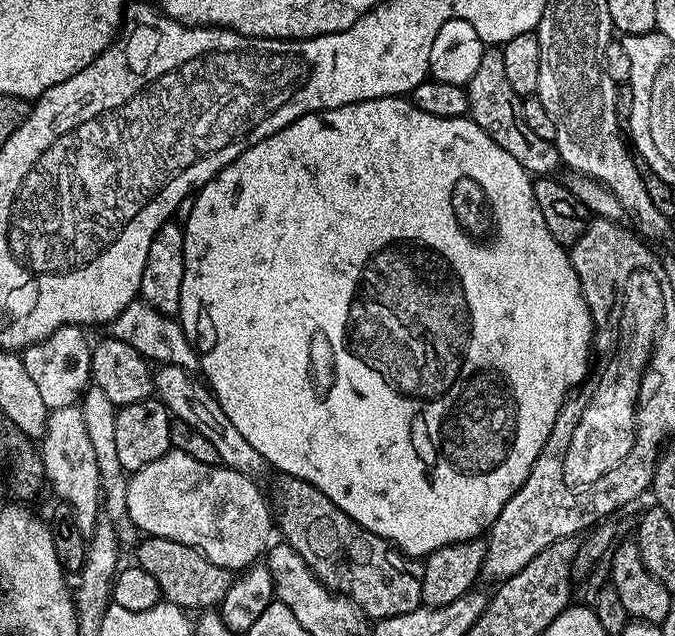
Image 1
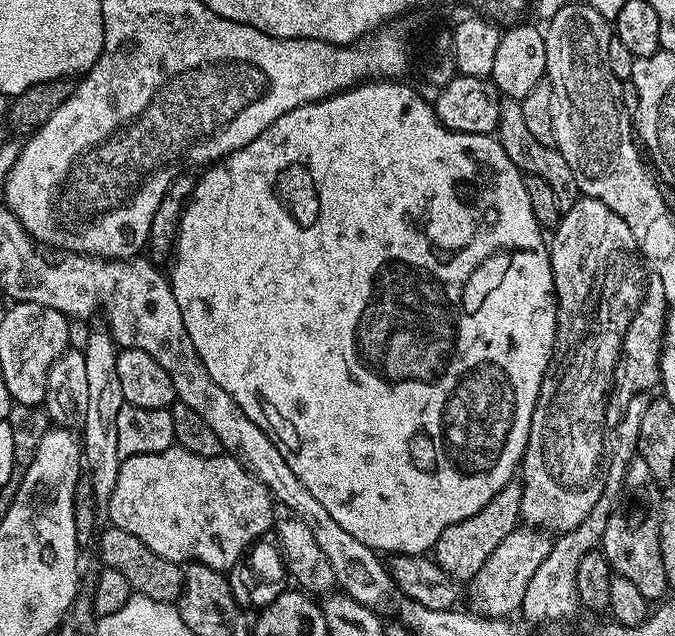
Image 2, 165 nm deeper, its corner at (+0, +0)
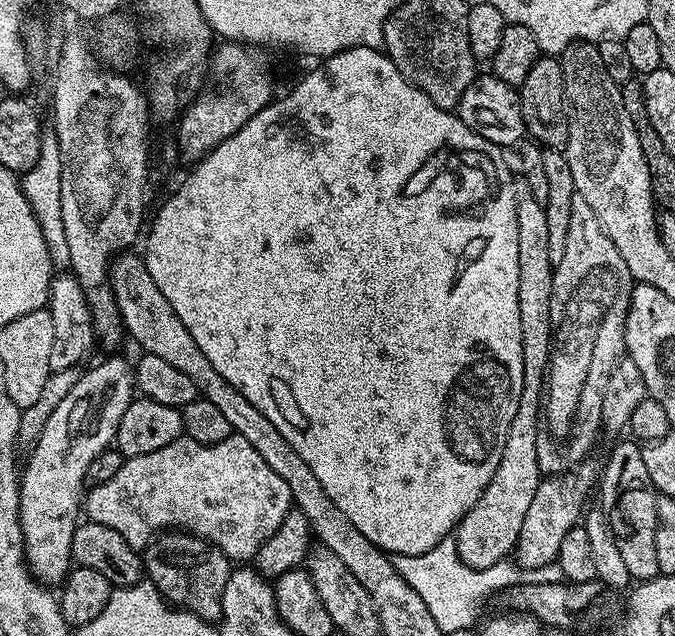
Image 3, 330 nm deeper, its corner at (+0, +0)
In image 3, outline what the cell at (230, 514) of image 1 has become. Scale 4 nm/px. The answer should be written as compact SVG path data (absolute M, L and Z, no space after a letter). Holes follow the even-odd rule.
M235 434L217 444L199 444L183 435L170 442L170 446L154 450L154 454L127 457L122 470L118 470L110 482L91 485L82 500L83 515L91 523L118 530L134 549L147 548L148 543L162 532L179 530L215 544L232 562L248 562L255 558L262 542L282 526L282 518L286 518L293 507L290 486L262 462L262 454L258 454L246 438Z

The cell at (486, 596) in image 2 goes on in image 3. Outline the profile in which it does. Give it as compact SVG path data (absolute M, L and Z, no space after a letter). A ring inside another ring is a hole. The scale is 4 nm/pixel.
M583 460L569 472L559 472L557 476L541 479L538 490L534 490L534 499L526 510L526 518L522 521L522 530L514 549L515 563L521 569L551 565L558 554L558 546L562 546L562 538L566 538L566 534L570 534L570 530L581 523L582 509L589 503L588 495L591 492L593 495L598 484L598 464L596 468L594 460Z

